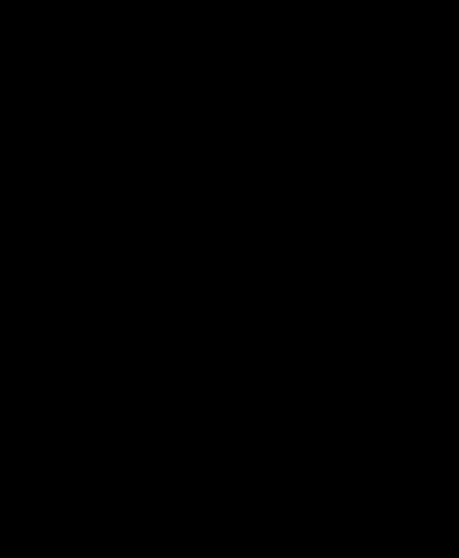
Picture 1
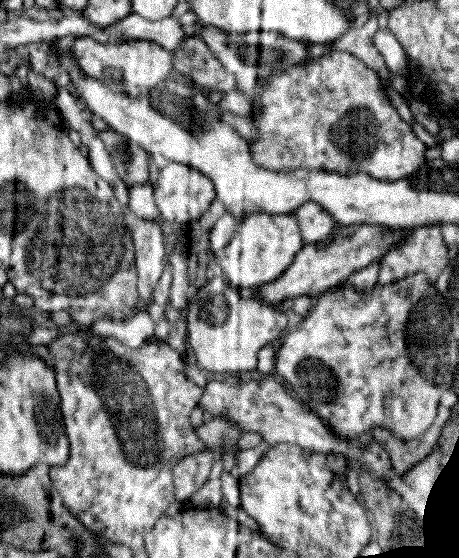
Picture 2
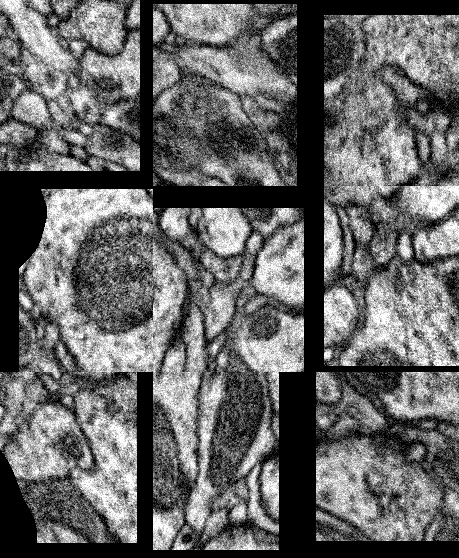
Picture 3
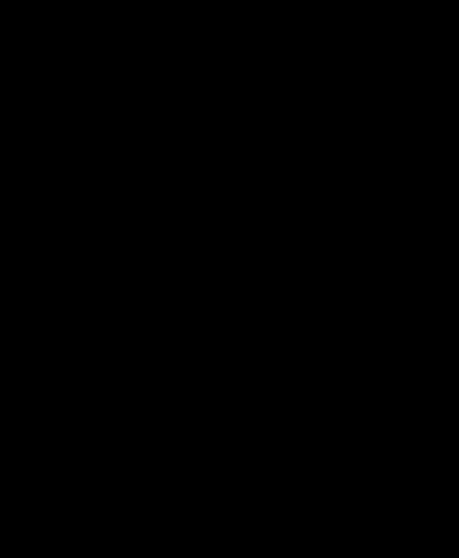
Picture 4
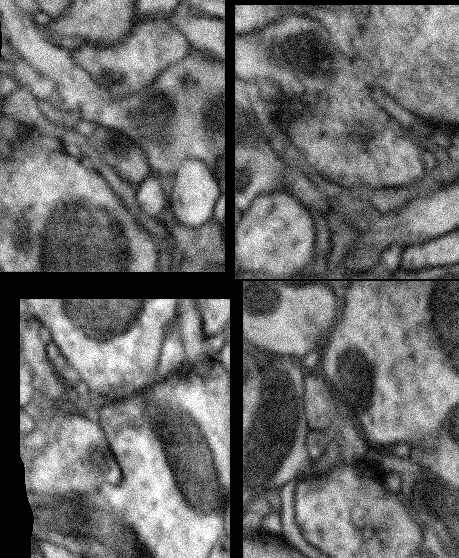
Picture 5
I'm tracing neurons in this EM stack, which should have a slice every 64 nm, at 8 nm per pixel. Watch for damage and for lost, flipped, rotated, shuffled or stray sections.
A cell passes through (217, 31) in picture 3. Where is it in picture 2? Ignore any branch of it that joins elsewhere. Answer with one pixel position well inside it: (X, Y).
(293, 6)

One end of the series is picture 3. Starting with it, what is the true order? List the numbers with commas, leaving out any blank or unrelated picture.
3, 5, 2

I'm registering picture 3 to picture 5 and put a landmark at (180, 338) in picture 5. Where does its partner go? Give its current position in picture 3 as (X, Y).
(184, 344)

